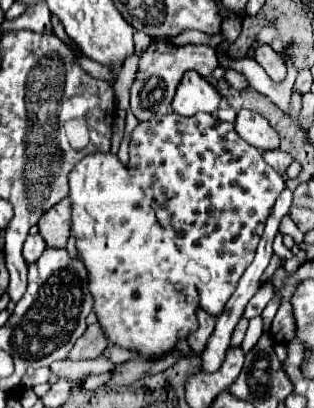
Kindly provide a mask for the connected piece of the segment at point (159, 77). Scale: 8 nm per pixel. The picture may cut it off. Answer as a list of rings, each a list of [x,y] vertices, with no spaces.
[[[152,40],[148,44],[148,48],[144,48],[140,54],[136,80],[130,90],[130,110],[134,112],[134,116],[140,122],[150,120],[156,114],[166,114],[170,110],[170,102],[172,102],[174,90],[180,82],[180,76],[186,70],[196,70],[198,74],[208,78],[216,66],[218,66],[216,50],[210,46],[196,46],[196,44],[174,46],[174,44],[168,44],[162,40]]]

